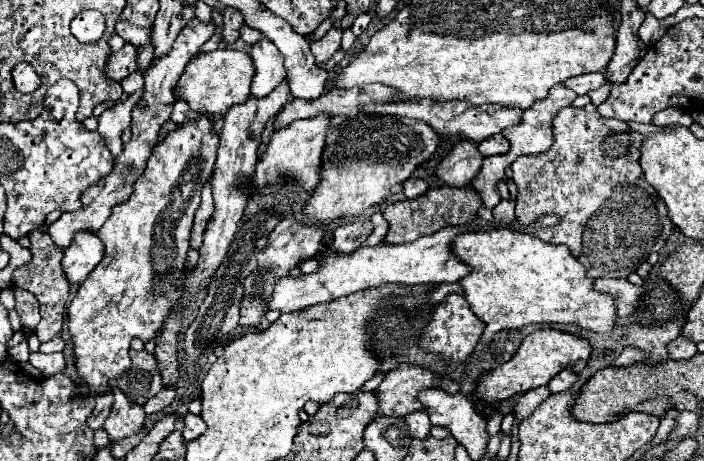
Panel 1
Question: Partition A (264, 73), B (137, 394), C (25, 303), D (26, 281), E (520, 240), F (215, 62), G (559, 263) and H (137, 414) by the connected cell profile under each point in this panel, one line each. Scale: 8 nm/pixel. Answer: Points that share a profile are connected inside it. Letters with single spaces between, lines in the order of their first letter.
A
B
C
D
E G
F
H

